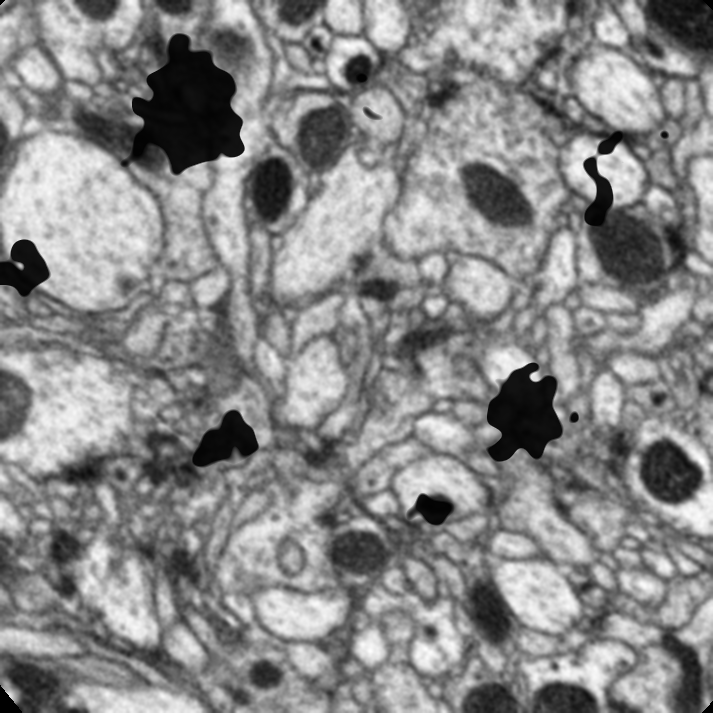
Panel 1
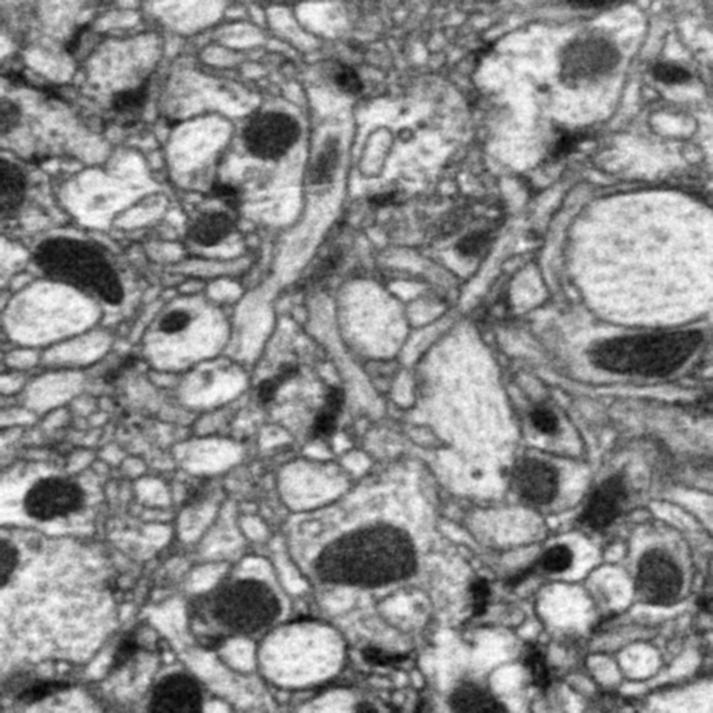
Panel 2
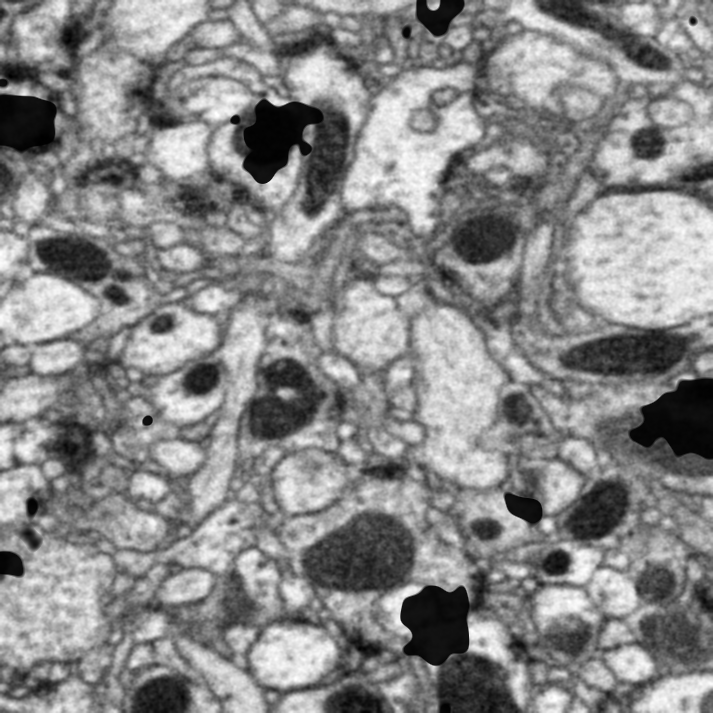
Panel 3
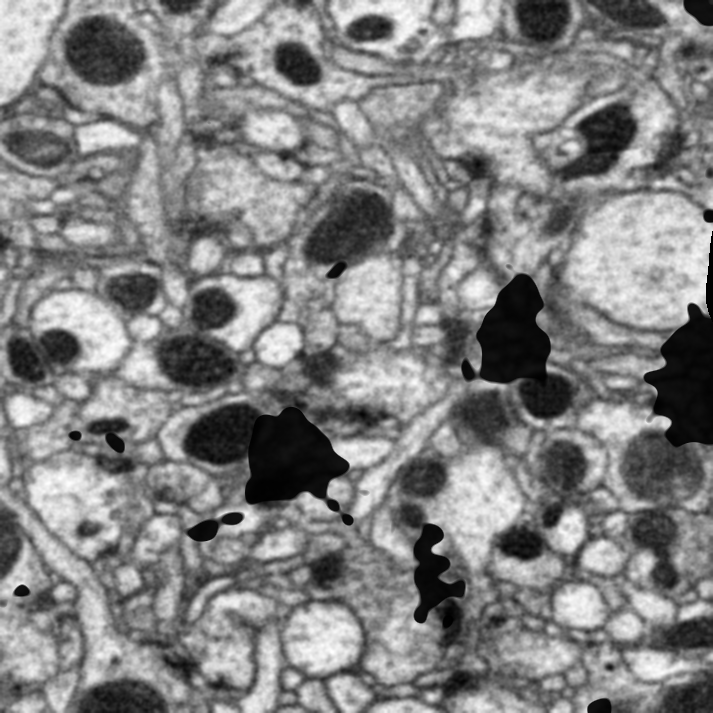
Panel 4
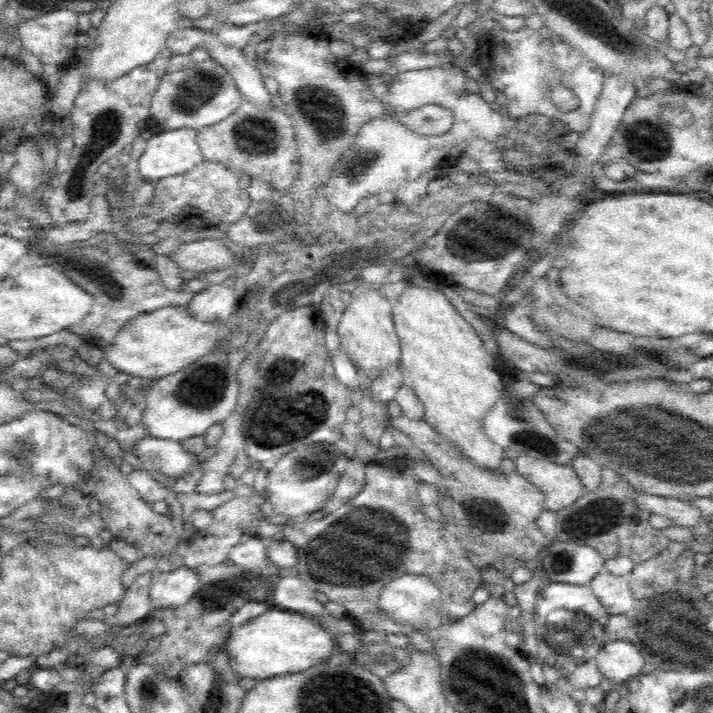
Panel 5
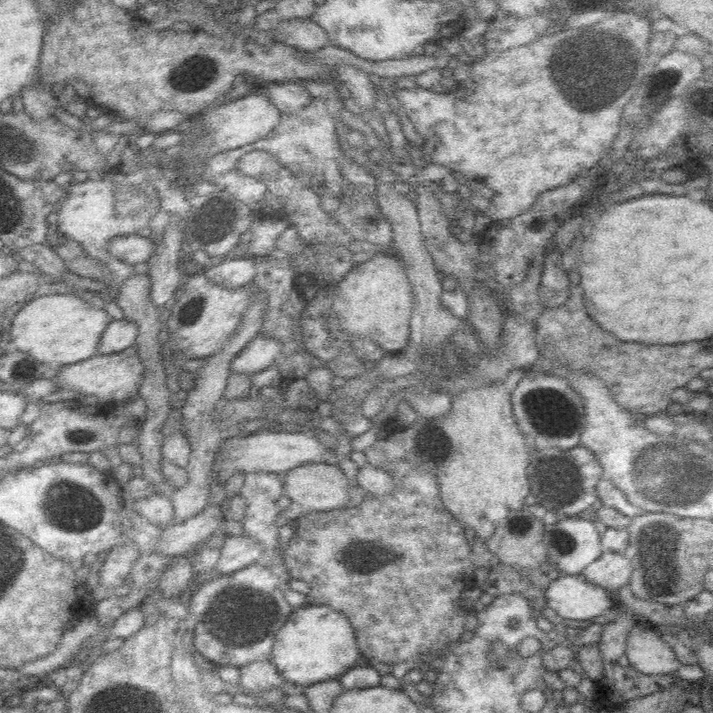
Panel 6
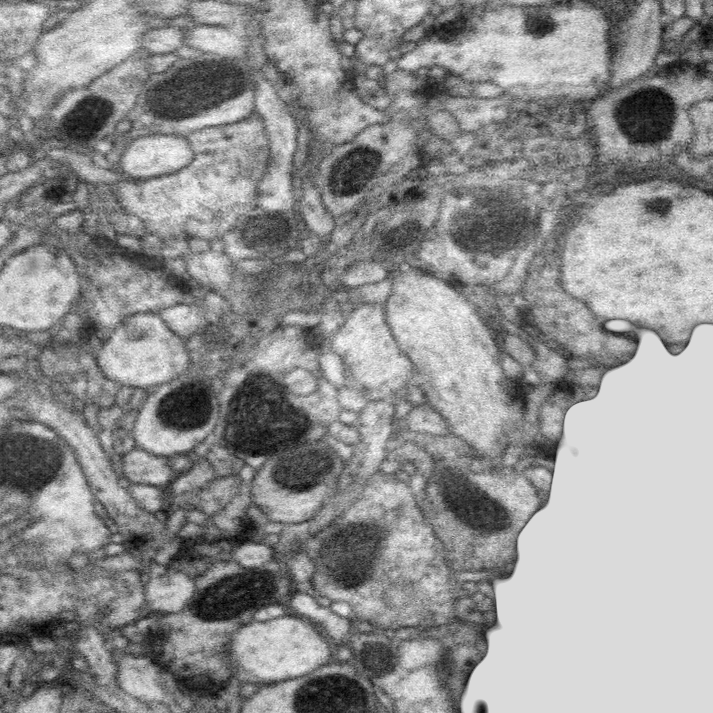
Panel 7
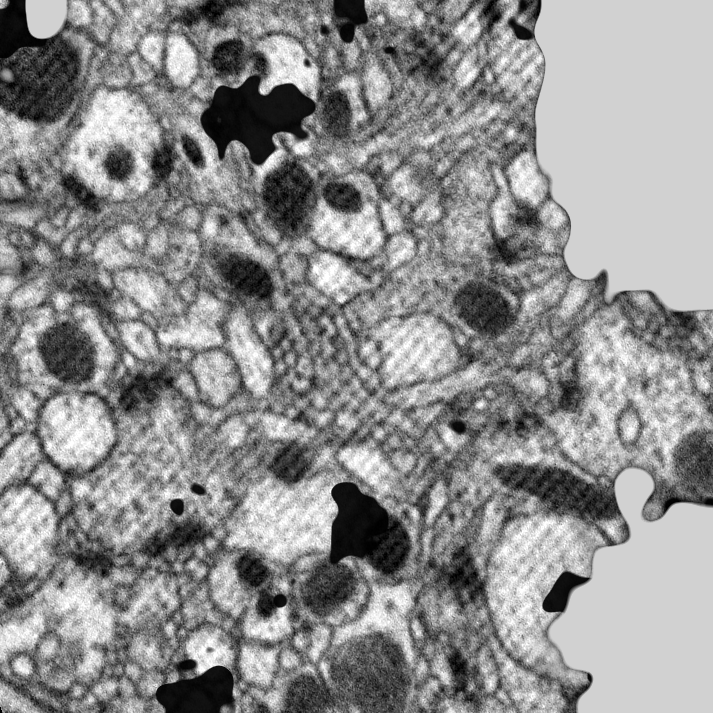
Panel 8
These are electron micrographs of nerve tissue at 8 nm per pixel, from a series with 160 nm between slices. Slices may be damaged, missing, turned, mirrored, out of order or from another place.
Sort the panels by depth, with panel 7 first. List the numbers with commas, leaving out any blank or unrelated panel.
7, 5, 3, 2, 1, 6, 8, 4

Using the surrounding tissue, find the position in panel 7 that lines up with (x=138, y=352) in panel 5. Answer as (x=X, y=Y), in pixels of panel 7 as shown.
(x=136, y=357)

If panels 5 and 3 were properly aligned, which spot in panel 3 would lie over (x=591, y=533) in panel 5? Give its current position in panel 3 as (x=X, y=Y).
(x=588, y=533)

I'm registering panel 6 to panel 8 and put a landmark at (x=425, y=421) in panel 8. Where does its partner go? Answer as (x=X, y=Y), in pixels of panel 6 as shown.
(x=449, y=320)

